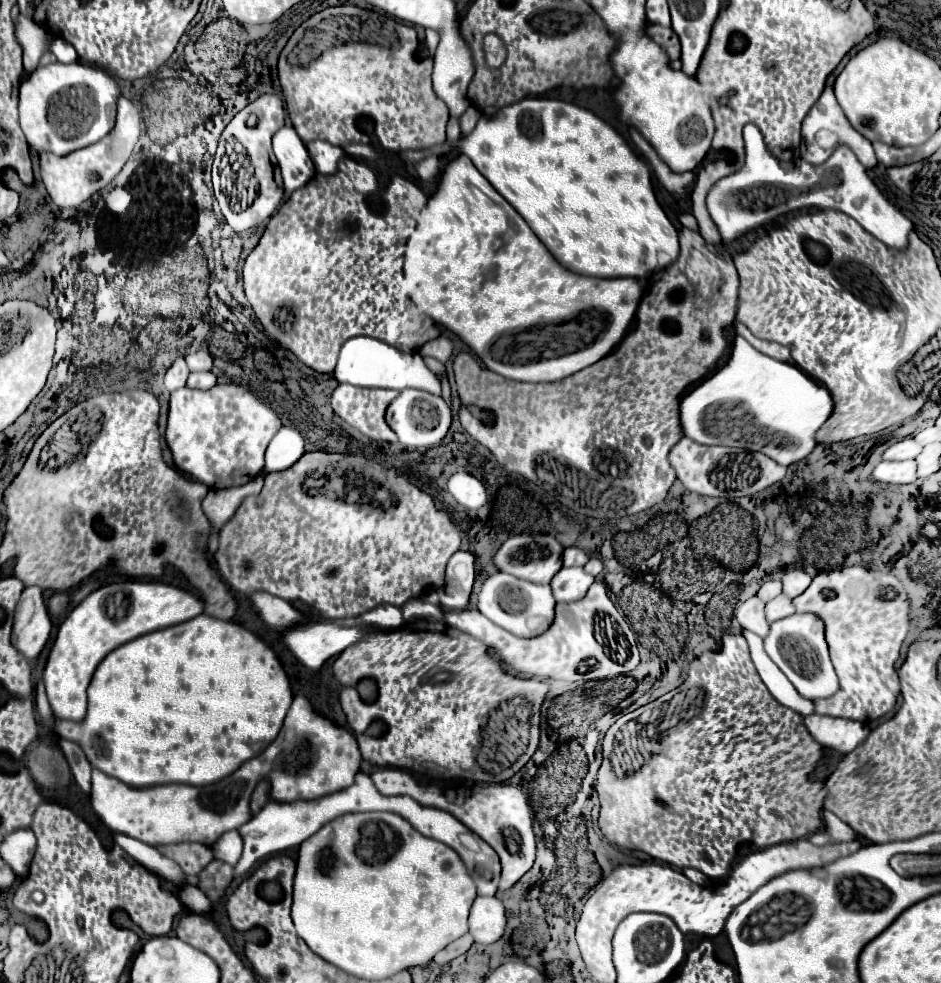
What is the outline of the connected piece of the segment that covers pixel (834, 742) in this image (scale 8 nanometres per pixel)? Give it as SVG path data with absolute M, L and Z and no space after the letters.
M820 714L806 716L804 724L816 742L820 742L824 748L834 748L842 754L852 752L858 744L864 742L864 738L870 732L866 724L860 724L856 720L830 718L830 716L820 716Z

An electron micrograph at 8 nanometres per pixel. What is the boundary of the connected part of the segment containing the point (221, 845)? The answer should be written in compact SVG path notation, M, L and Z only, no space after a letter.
M236 830L224 832L216 840L216 846L212 846L212 852L214 852L214 858L218 858L222 862L228 862L228 864L236 864L242 856L242 838L240 838L240 834Z

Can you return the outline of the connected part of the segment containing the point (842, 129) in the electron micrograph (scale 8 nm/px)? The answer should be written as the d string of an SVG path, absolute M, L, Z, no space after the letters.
M828 76L826 80L826 86L824 86L824 92L822 96L818 98L818 102L810 108L810 112L806 114L804 122L802 122L802 142L800 142L800 152L802 152L802 158L810 164L822 164L828 160L828 156L838 148L838 146L848 146L856 156L858 160L862 162L864 168L874 168L876 166L876 154L872 150L872 144L860 136L852 124L848 122L848 118L844 116L842 108L838 106L836 98L834 98L834 76Z

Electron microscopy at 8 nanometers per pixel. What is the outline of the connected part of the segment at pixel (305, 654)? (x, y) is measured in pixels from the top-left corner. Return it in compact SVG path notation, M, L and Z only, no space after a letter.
M308 622L308 626L296 626L296 630L288 630L288 634L282 634L282 640L286 642L288 650L310 670L318 670L330 656L344 652L350 644L358 642L364 636L362 626L356 628L344 628L332 622Z

